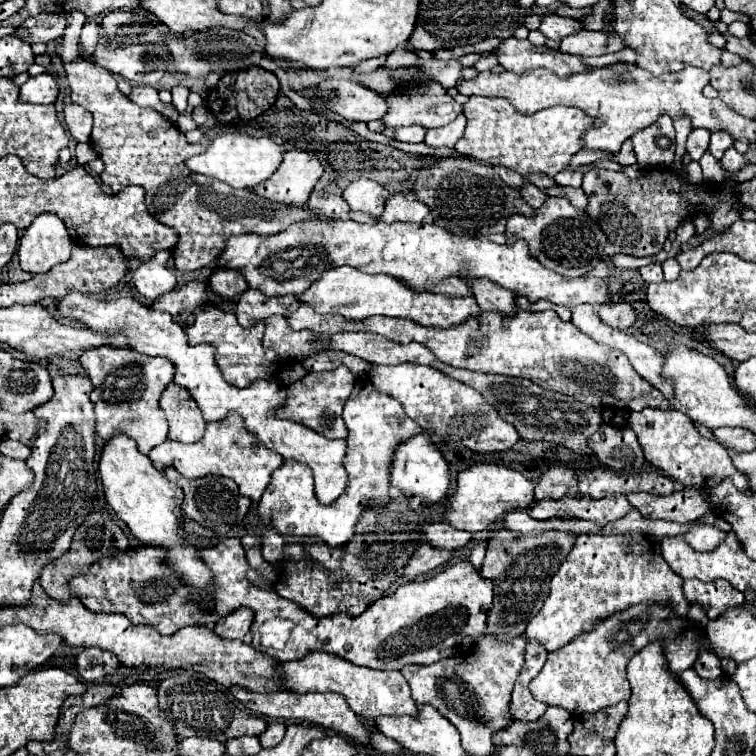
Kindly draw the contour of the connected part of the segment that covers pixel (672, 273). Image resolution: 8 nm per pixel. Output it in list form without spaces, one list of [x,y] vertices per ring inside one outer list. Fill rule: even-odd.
[[[668,258],[662,262],[662,268],[664,268],[664,276],[666,280],[676,280],[676,276],[680,274],[680,266],[676,262],[676,258]]]

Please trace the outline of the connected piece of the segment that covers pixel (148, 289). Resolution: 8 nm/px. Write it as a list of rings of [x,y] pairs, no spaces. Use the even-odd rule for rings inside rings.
[[[158,252],[154,258],[142,262],[142,266],[132,272],[134,286],[146,300],[156,300],[158,296],[176,288],[176,274],[164,264],[166,258],[162,256],[162,252]]]

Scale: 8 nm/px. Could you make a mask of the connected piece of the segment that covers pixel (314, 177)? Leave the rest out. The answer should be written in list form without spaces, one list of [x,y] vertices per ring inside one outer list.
[[[288,150],[274,176],[258,184],[254,190],[258,196],[280,204],[302,206],[314,184],[320,180],[324,166],[312,150]]]

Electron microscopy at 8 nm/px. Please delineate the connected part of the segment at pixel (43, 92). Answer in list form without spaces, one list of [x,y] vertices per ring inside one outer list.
[[[50,74],[32,76],[20,88],[20,98],[30,104],[54,104],[56,96],[58,96],[58,84],[56,84],[54,76],[50,76]]]

